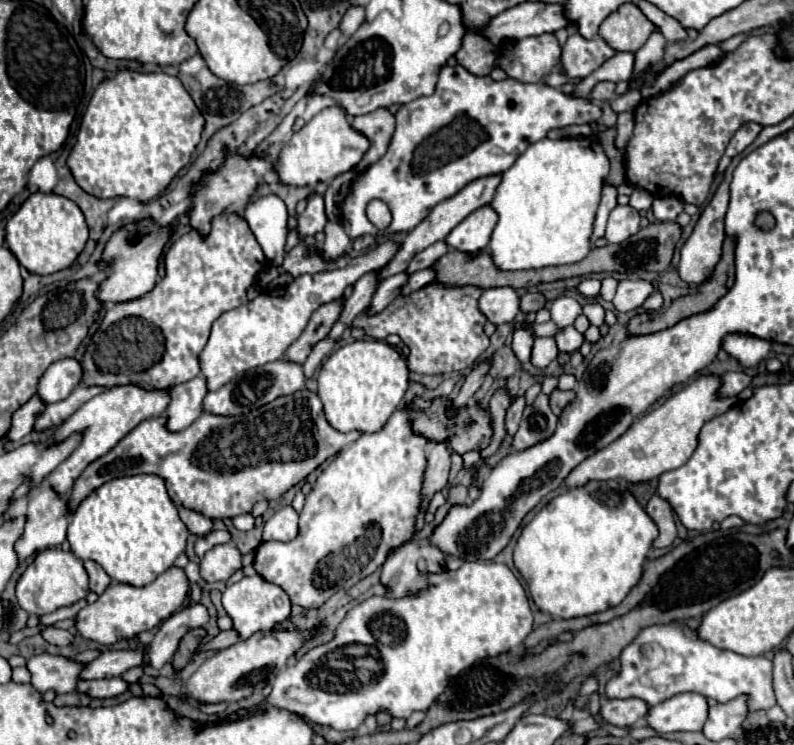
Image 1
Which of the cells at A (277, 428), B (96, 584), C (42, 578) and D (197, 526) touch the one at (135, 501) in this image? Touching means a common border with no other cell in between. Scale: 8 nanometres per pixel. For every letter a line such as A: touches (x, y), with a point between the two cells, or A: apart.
A: touches (130, 475)
B: touches (101, 567)
C: touches (75, 554)
D: touches (183, 521)

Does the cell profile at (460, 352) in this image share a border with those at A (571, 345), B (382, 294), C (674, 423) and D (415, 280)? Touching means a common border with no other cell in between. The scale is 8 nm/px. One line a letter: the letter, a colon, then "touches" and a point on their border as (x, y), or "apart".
A: apart
B: touches (382, 310)
C: apart
D: touches (412, 292)

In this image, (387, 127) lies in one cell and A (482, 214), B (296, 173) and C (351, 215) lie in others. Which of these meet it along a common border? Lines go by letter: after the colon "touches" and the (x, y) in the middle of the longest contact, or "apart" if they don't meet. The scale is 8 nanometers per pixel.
A: apart
B: touches (366, 141)
C: touches (386, 148)

